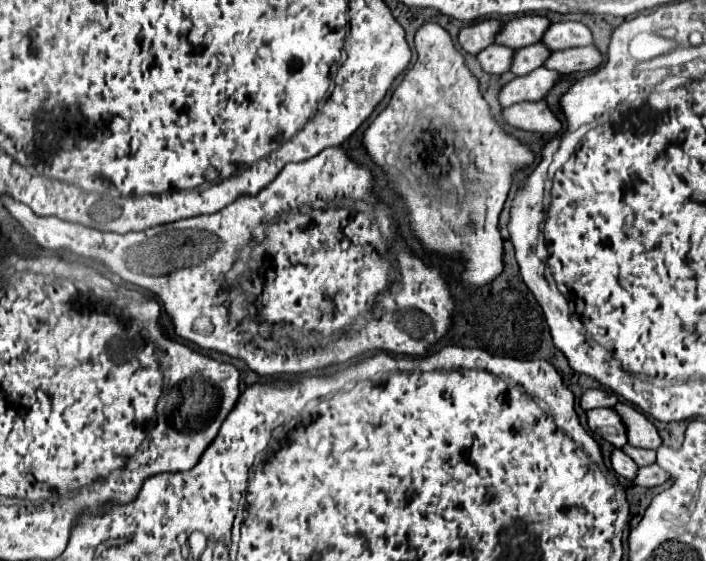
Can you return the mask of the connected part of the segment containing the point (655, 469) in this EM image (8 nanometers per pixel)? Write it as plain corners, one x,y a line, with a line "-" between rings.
651,464
651,466
643,466
643,468
637,470
637,476
635,476
633,484
651,488
651,486
659,486
659,484
663,484
665,480
667,480
667,472
661,470
657,464

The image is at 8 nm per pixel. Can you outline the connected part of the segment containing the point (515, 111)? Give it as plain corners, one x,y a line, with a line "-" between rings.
543,100
539,102
521,102
503,110
503,118
509,126
539,132
539,134
557,134
561,130
561,122
547,108

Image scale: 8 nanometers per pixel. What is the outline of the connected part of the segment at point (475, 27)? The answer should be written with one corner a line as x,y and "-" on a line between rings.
495,18
477,20
477,24
463,26
459,30
459,44
461,44
461,48
465,52
477,54
479,50
483,50
483,48
493,44
493,38
495,38
499,28
501,28
501,22
495,20

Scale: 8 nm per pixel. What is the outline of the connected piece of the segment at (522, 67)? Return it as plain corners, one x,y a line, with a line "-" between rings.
531,44
531,46
525,46
525,48
519,48
513,52
513,64
511,64
511,72
515,76
523,76
523,74
529,74
531,70
543,66
545,58
549,56
551,52
543,46
543,44

